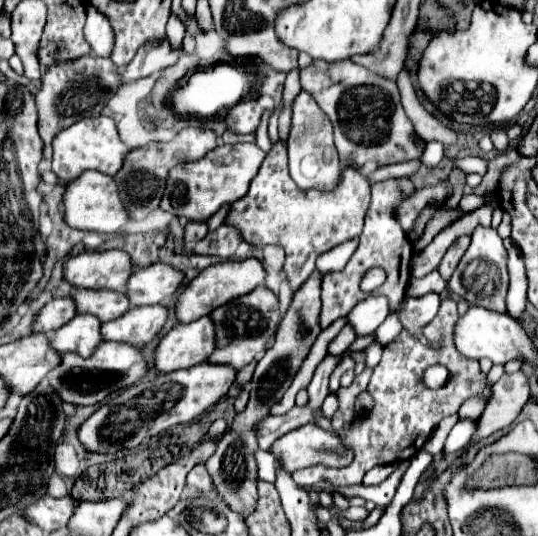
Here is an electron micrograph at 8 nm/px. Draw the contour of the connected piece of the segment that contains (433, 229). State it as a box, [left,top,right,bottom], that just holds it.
[414,202,460,251]

